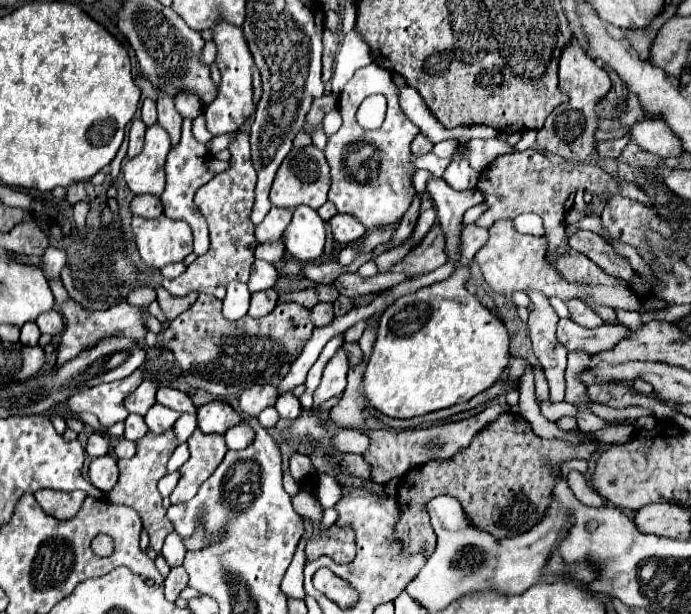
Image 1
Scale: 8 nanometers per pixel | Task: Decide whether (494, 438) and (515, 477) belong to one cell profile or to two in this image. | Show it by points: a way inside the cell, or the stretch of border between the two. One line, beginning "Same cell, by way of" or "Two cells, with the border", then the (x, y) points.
Same cell, by way of (498, 471)

